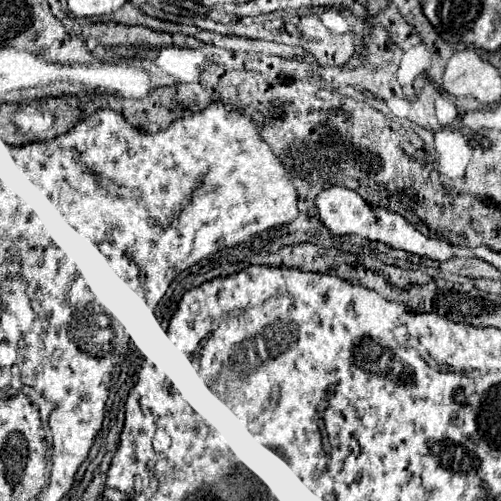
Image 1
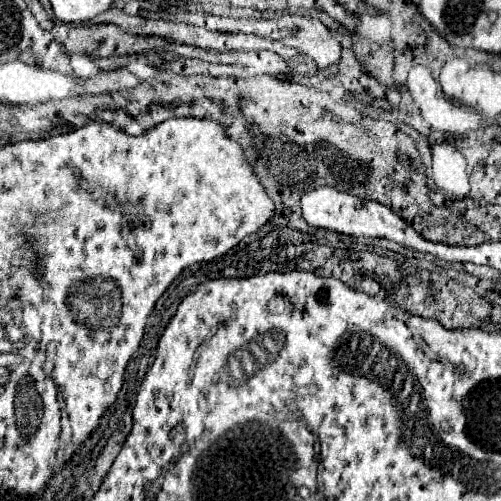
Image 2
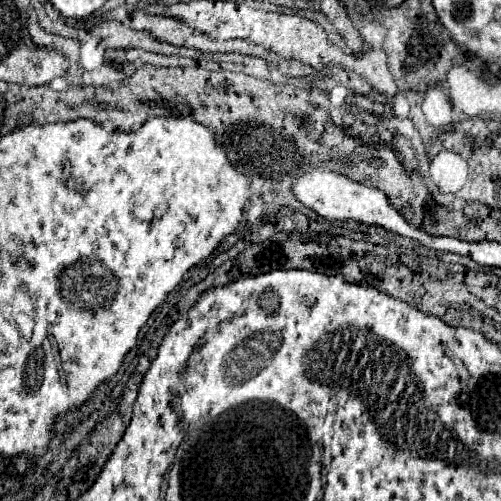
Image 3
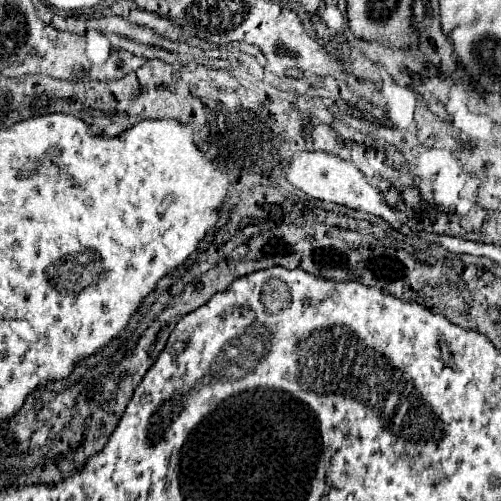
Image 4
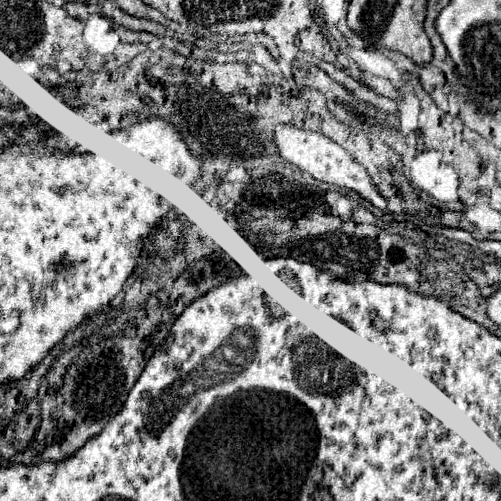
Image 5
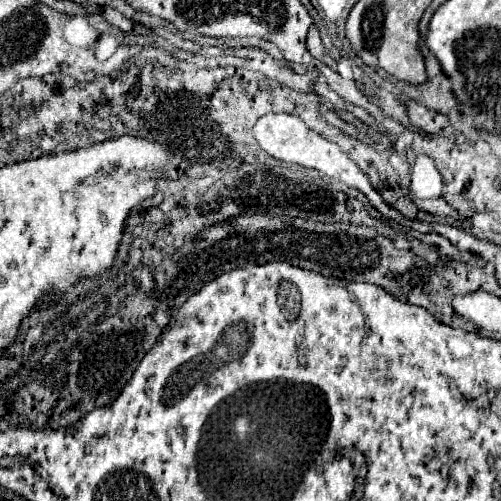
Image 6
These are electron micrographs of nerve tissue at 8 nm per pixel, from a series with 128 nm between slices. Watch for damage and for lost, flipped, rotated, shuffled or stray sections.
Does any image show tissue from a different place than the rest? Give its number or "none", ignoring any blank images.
none

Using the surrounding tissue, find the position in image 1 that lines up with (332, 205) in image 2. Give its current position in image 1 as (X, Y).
(346, 193)

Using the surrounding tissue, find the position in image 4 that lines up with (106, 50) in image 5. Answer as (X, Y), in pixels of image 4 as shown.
(101, 57)

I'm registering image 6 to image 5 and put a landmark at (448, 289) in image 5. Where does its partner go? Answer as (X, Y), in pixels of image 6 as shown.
(441, 299)

